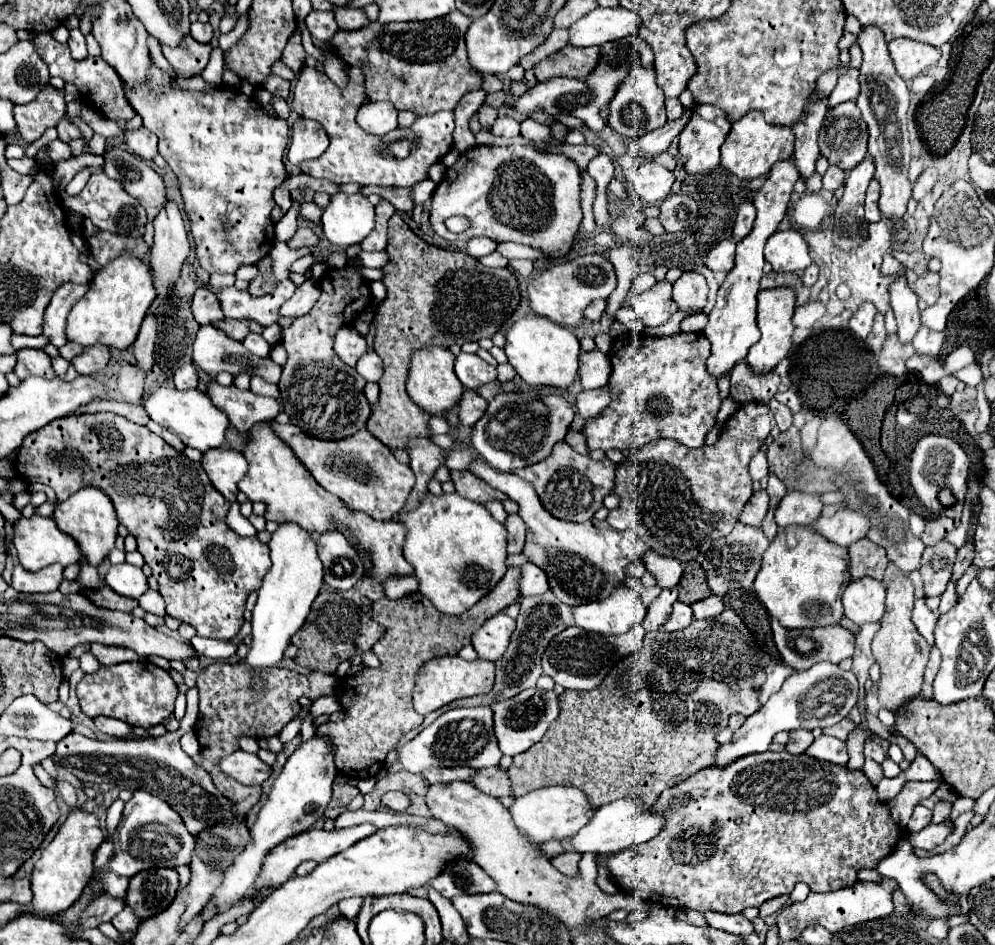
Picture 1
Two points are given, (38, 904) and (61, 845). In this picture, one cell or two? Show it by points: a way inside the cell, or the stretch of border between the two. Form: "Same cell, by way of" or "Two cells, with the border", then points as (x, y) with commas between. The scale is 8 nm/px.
Same cell, by way of (42, 900)

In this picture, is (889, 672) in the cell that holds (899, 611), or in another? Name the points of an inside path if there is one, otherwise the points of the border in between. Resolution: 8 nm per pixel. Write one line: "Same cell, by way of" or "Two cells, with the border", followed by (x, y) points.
Same cell, by way of (895, 643)

